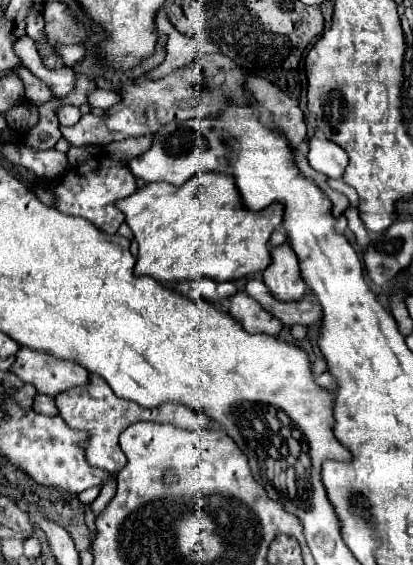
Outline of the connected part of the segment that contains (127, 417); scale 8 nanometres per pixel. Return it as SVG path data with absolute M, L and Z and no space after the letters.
M98 375L90 377L90 387L70 389L66 393L56 395L54 401L56 401L60 417L64 419L64 423L70 429L78 429L78 431L86 431L88 433L88 443L84 447L86 461L92 467L100 467L100 469L104 469L108 473L118 473L126 465L126 455L122 453L122 449L118 445L118 435L130 423L136 423L136 421L158 421L158 423L172 423L172 425L182 427L182 429L210 427L210 419L206 419L202 415L194 415L194 411L190 411L190 407L182 407L178 403L164 403L162 407L156 407L156 409L144 409L144 407L138 407L138 403L124 401L124 399L116 397L110 391L108 383L104 379L98 379Z

